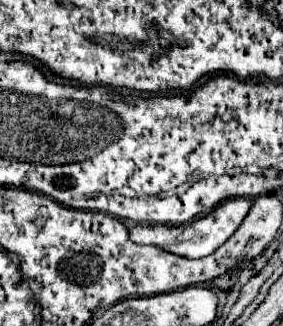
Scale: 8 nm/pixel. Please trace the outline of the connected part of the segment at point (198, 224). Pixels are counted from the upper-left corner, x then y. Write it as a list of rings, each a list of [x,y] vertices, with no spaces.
[[[237,197],[237,199],[225,201],[223,205],[219,205],[209,215],[199,217],[193,223],[187,223],[187,225],[177,225],[177,227],[169,227],[169,225],[137,225],[137,227],[131,229],[131,241],[139,243],[139,245],[155,245],[155,247],[161,247],[163,251],[175,253],[179,257],[201,259],[201,257],[211,255],[213,251],[217,251],[239,229],[239,225],[247,217],[249,209],[251,209],[251,201]]]

